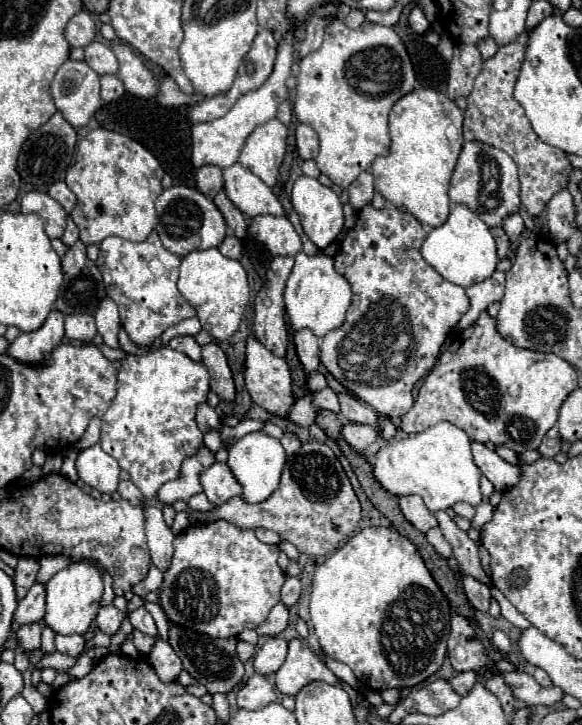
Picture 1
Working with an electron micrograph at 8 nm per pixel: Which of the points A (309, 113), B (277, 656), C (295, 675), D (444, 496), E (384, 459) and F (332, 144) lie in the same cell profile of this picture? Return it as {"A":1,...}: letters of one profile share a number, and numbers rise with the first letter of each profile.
{"A":1,"B":2,"C":3,"D":4,"E":4,"F":1}

